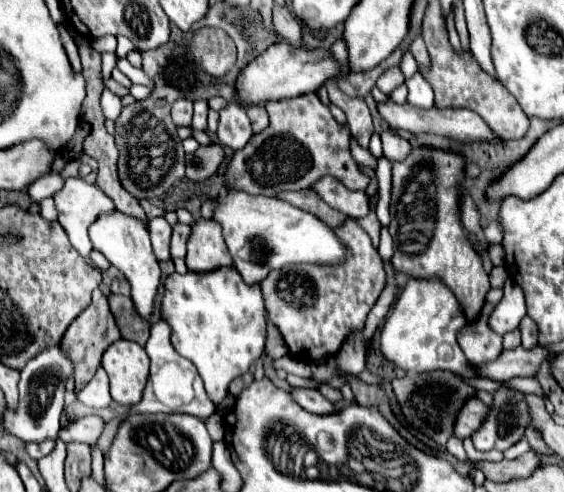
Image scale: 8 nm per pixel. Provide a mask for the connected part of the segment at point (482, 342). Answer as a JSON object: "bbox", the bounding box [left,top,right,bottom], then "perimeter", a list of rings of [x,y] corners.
{"bbox":[459,303,503,365],"perimeter":[[[485,303],[479,321],[473,325],[467,325],[459,333],[459,345],[471,363],[477,363],[477,365],[489,363],[497,359],[497,355],[501,355],[503,351],[503,337],[493,333],[487,327],[487,319],[494,308],[494,305]]]}

